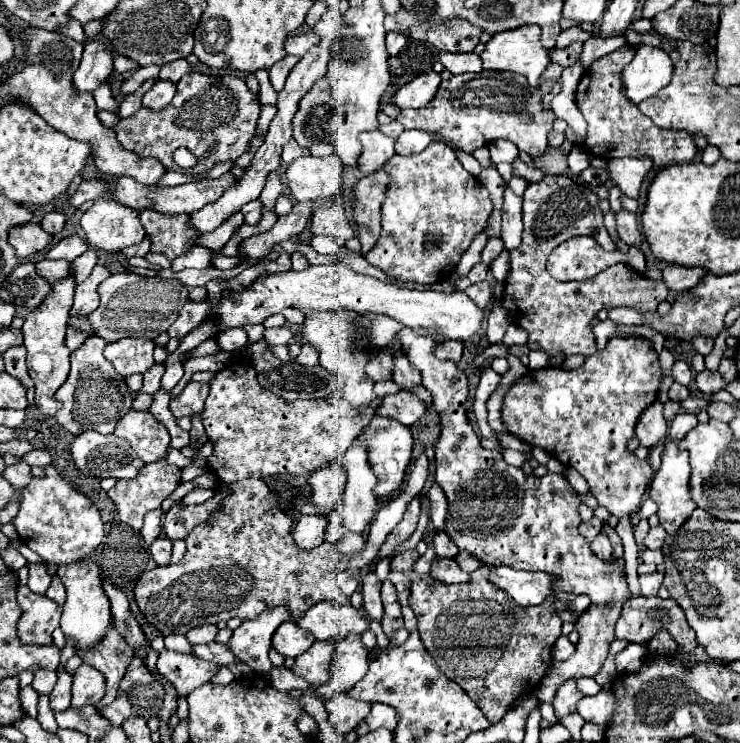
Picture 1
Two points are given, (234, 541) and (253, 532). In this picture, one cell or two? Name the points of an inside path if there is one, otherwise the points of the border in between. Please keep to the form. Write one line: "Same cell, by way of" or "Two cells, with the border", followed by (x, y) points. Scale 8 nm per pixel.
Same cell, by way of (243, 536)

